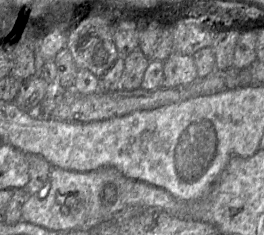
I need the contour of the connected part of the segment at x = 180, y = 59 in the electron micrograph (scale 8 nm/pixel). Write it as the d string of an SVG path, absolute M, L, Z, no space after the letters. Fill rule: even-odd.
M173 52L164 61L162 87L172 88L193 83L199 78L193 55Z

